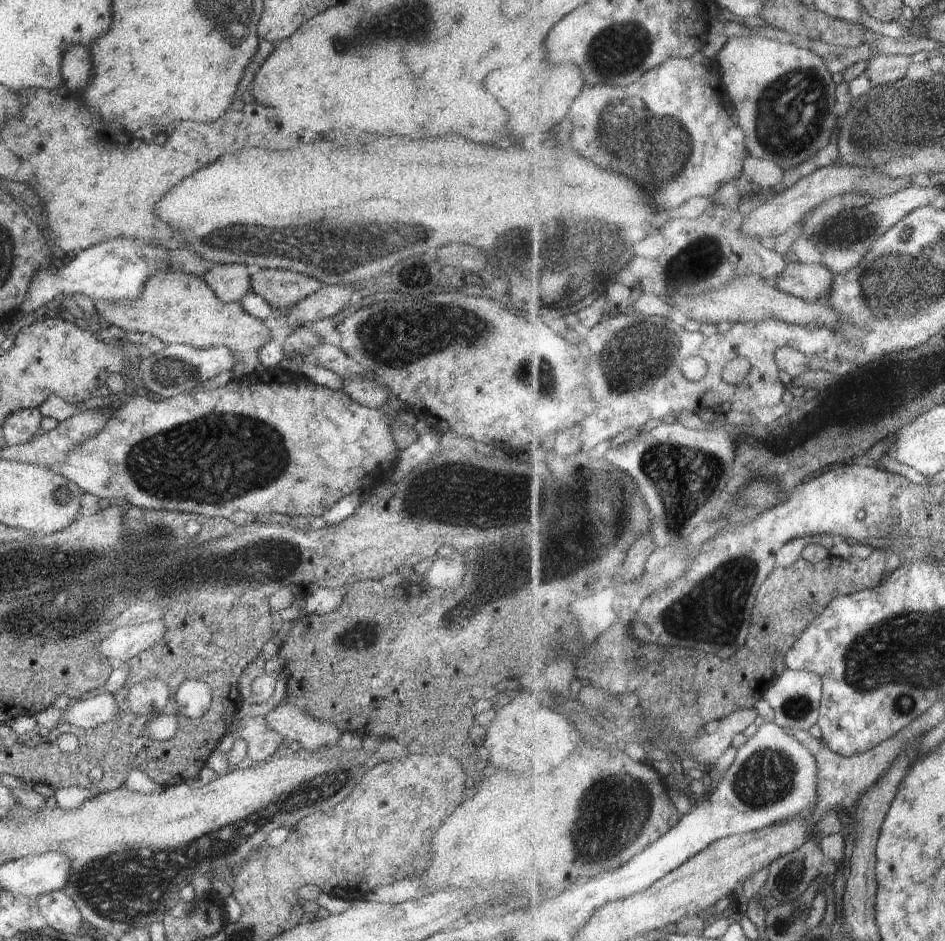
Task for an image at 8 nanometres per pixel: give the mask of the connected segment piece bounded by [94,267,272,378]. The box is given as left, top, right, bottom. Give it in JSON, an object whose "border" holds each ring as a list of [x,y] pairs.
{"border":[[[171,267],[150,276],[144,284],[144,292],[134,300],[94,303],[104,320],[126,332],[139,332],[148,338],[154,336],[166,345],[188,344],[194,348],[226,346],[236,358],[231,370],[235,378],[263,370],[258,350],[271,340],[272,325],[244,312],[239,302],[220,302],[200,276]]]}

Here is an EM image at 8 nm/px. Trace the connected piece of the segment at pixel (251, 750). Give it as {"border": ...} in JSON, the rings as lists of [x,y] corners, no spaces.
{"border":[[[262,716],[240,719],[237,734],[246,741],[246,762],[255,765],[265,764],[280,753],[282,736],[272,732]]]}

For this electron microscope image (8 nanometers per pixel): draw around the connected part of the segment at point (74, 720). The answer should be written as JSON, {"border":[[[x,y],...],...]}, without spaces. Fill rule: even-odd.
{"border":[[[112,694],[85,695],[73,701],[63,712],[64,722],[78,727],[81,734],[89,728],[97,728],[114,721],[118,716],[119,705]]]}

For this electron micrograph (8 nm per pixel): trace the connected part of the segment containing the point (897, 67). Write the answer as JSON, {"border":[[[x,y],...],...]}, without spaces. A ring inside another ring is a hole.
{"border":[[[891,54],[874,56],[868,65],[866,75],[873,87],[884,86],[896,80],[902,80],[914,60],[910,55]]]}

